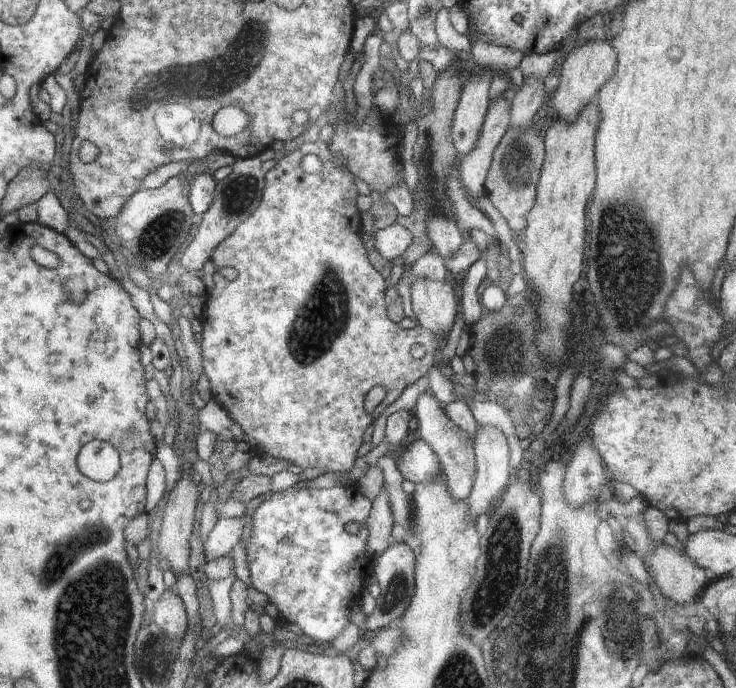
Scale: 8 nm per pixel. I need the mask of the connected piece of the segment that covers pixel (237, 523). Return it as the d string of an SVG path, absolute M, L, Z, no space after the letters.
M248 516L245 518L226 518L218 522L205 544L208 562L216 560L216 558L231 556L234 548L244 538L244 525L247 519Z

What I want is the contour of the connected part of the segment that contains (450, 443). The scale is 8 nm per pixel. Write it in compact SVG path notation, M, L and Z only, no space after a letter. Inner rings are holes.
M431 389L424 390L418 396L418 402L412 412L418 419L416 435L419 439L426 440L434 448L434 452L438 452L438 458L440 458L442 470L444 470L446 490L448 490L450 498L454 498L454 500L468 499L476 475L475 452L470 436L450 421L450 418L446 416L444 404L437 400Z

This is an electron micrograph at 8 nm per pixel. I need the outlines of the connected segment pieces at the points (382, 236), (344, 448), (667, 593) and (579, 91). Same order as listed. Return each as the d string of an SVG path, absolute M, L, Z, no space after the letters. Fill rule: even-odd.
M394 223L384 230L377 230L373 234L373 240L378 254L384 260L393 261L408 249L412 243L412 234L400 224Z
M313 134L304 138L304 144L290 154L286 154L281 160L277 160L276 166L265 174L265 188L259 208L244 220L244 224L224 240L223 244L214 252L213 262L217 271L214 274L214 289L210 290L206 298L204 314L201 317L203 326L202 348L204 354L204 367L208 378L211 380L213 389L213 400L224 407L231 418L243 428L248 436L251 448L259 455L270 455L276 459L287 460L288 462L300 466L303 469L319 468L330 473L350 471L354 467L356 452L360 450L362 436L366 428L374 422L374 418L398 396L408 384L414 384L426 372L430 366L434 366L434 356L438 350L446 346L446 336L444 332L431 332L421 326L412 330L402 330L398 324L394 324L386 313L384 306L384 278L382 274L375 270L374 266L368 262L364 244L360 240L360 212L358 212L358 192L356 192L356 182L354 176L345 167L340 168L334 164L334 158L330 154L330 147L315 137ZM308 154L315 154L321 157L322 170L318 174L308 174L300 166L302 158ZM224 270L236 270L238 276L230 280ZM416 344L428 344L427 355L420 360L414 360L410 354L410 348ZM372 386L382 386L386 390L384 400L378 404L376 414L366 414L364 410L364 398Z
M629 517L621 519L621 521L624 526L625 540L628 542L628 549L636 553L644 565L650 568L650 572L652 572L652 576L654 576L654 580L664 597L678 604L698 602L702 592L710 583L704 568L696 566L696 562L690 560L679 546L666 546L666 544L652 542L644 523L639 523Z
M590 40L586 44L573 49L568 58L562 63L560 86L554 94L552 106L558 114L558 119L572 122L576 116L583 113L584 108L590 104L594 94L598 94L613 78L618 69L618 54L610 42Z

